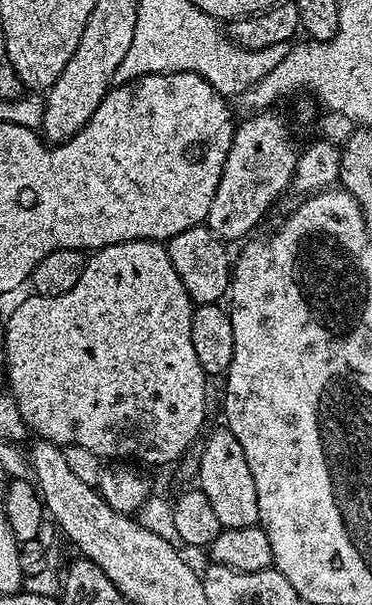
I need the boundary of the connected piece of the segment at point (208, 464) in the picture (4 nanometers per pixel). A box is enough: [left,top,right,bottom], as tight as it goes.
[197,427,259,529]

